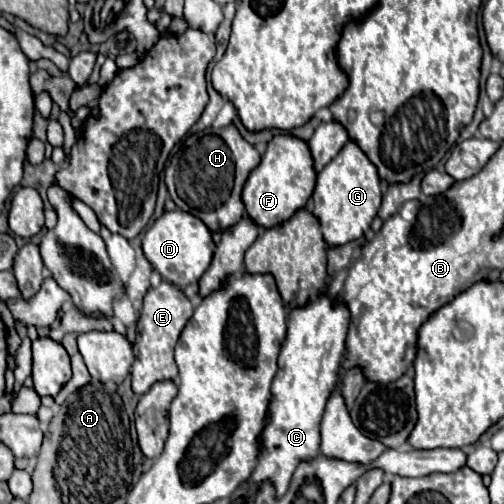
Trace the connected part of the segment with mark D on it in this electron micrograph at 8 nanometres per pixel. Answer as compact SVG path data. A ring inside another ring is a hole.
M182 210L164 212L160 218L156 218L142 240L142 248L146 258L152 262L154 270L158 270L164 280L180 288L186 288L188 284L198 282L200 276L210 266L212 254L214 254L214 242L208 226L198 216Z

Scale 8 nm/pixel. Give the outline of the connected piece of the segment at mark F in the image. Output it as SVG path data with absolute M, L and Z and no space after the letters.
M276 134L268 142L262 162L250 172L244 184L242 200L244 200L248 216L258 226L272 228L288 220L296 210L308 204L314 184L316 184L316 170L314 170L314 160L312 160L308 142L290 134Z

